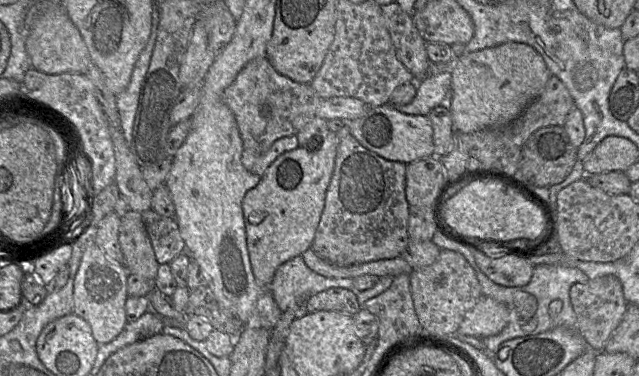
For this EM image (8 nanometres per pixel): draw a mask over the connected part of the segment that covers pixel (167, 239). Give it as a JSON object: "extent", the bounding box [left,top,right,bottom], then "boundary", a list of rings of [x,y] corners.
{"extent":[141,208,186,265],"boundary":[[[152,208],[141,215],[159,265],[170,264],[177,255],[186,251],[175,218],[162,216]]]}

